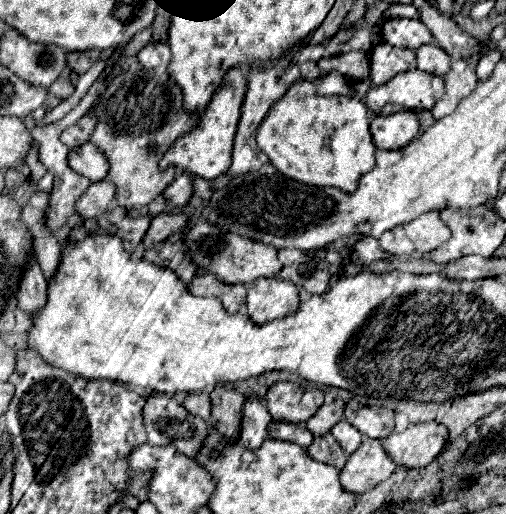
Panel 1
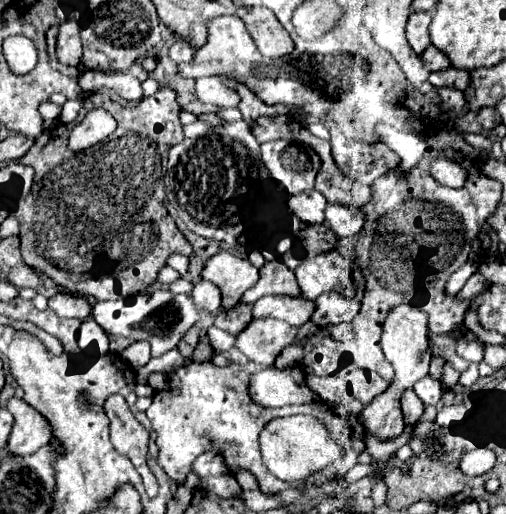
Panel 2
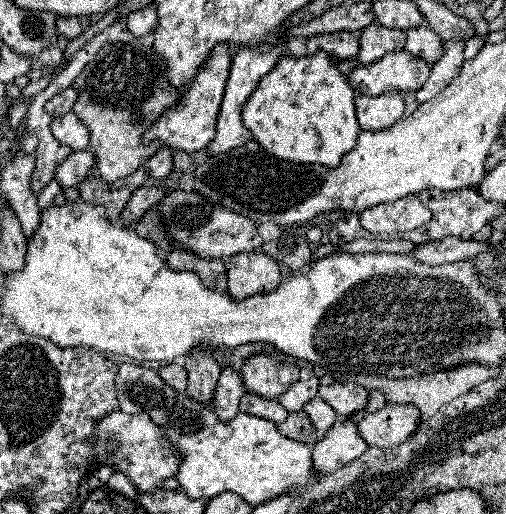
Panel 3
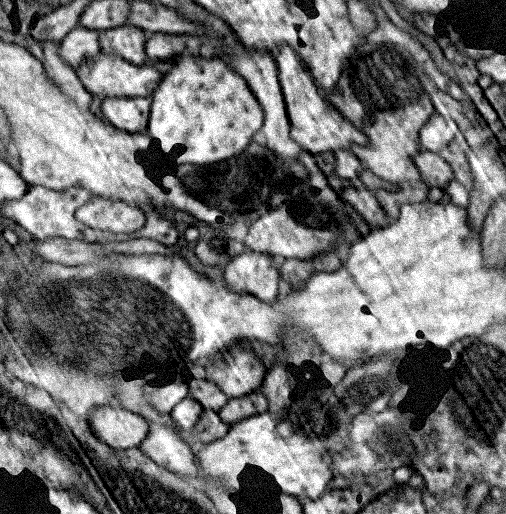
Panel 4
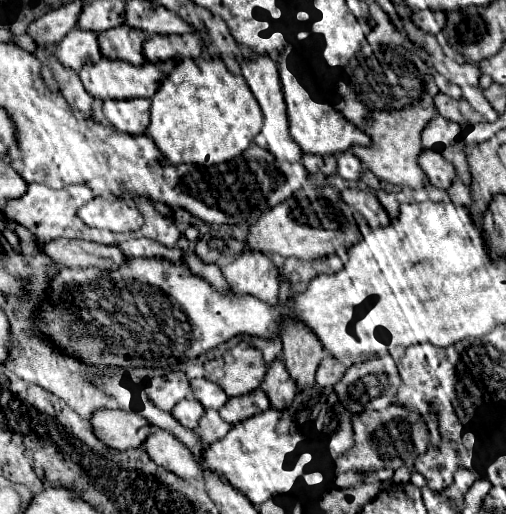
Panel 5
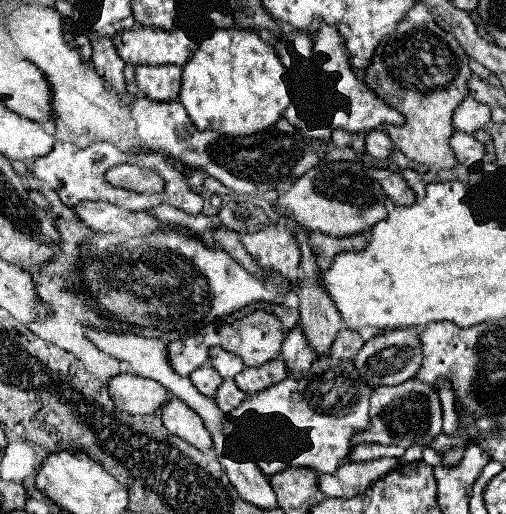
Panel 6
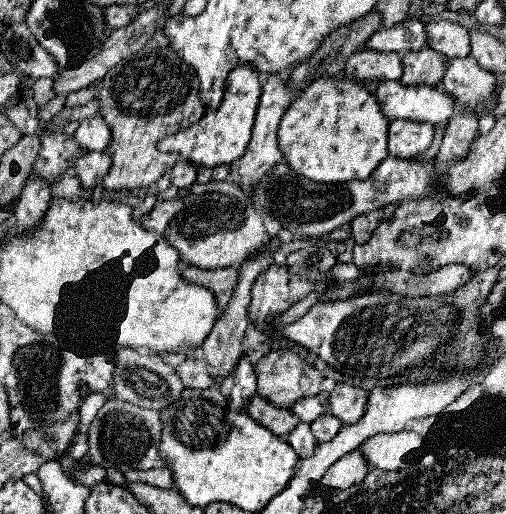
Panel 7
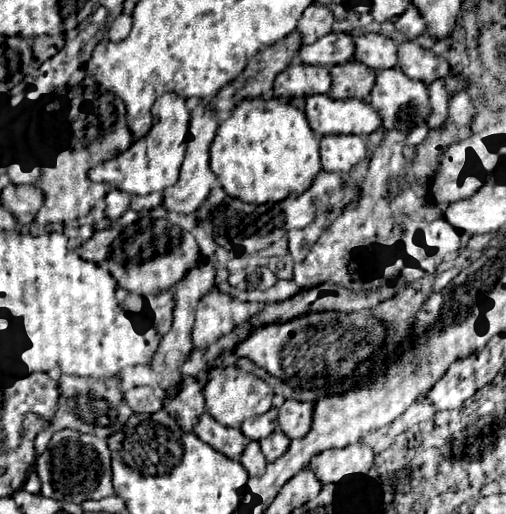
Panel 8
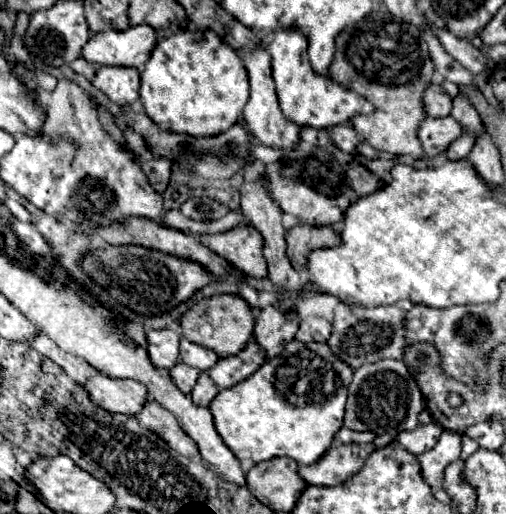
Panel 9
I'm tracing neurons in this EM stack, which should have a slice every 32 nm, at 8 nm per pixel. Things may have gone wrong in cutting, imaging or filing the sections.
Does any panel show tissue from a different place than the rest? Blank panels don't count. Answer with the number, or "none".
2

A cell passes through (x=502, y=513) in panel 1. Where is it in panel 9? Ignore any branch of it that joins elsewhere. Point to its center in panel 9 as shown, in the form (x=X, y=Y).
(x=65, y=488)

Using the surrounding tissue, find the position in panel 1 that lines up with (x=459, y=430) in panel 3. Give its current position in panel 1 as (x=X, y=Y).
(x=485, y=448)

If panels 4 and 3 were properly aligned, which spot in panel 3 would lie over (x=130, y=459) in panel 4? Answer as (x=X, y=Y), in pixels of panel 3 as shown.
(x=375, y=459)

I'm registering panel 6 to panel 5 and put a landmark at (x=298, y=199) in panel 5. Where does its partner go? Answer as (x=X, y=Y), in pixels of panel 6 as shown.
(x=324, y=173)

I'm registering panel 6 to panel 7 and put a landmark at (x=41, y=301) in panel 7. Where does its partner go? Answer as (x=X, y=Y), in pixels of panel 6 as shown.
(x=505, y=288)

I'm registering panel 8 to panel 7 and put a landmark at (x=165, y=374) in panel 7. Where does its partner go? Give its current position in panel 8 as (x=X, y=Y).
(x=114, y=403)

